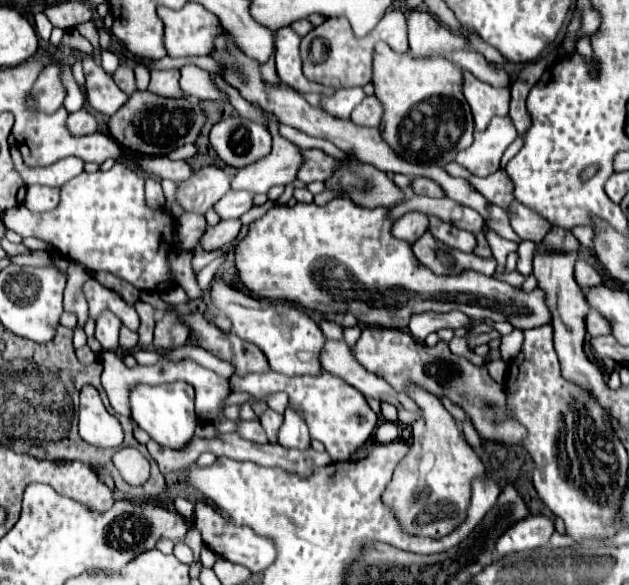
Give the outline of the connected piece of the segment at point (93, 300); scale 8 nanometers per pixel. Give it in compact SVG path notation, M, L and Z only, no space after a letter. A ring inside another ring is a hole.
M90 278L82 284L82 294L88 302L88 314L90 318L98 318L98 314L102 314L104 310L110 310L112 314L116 314L122 324L130 330L138 330L138 324L140 324L140 318L134 310L134 306L130 306L120 294L116 294L114 290L110 288L104 288L98 280Z

